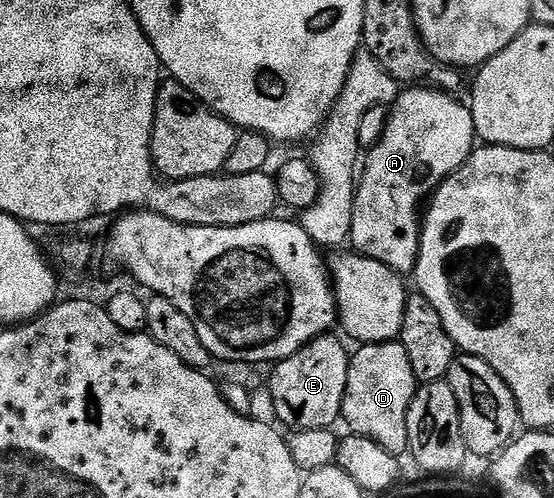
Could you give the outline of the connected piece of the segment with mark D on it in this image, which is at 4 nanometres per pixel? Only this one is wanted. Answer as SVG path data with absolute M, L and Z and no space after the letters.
M398 341L390 343L365 343L351 352L348 361L348 380L344 394L343 422L348 422L347 430L354 435L361 435L386 449L397 457L408 451L408 430L406 417L416 395L418 386L414 377L414 369L410 369L410 357L406 357L406 349Z

